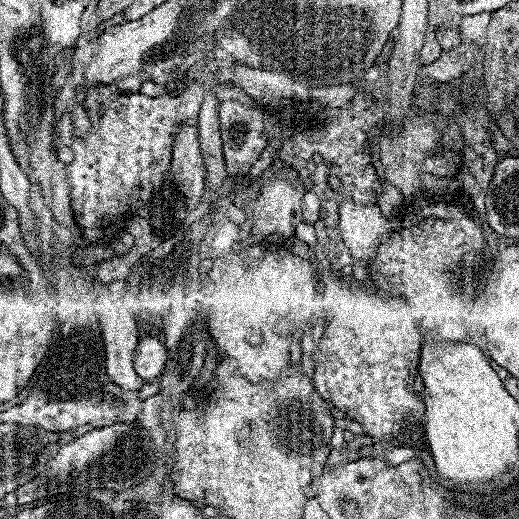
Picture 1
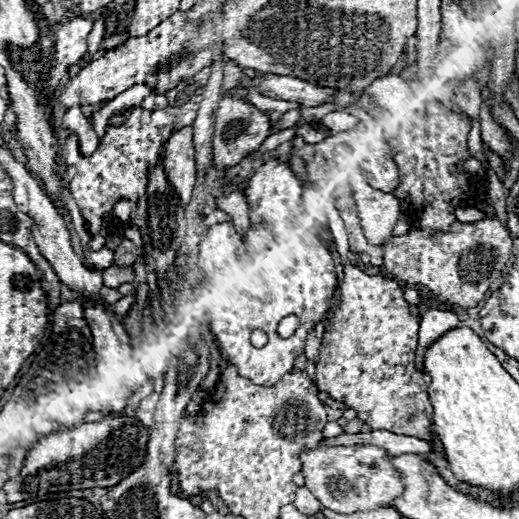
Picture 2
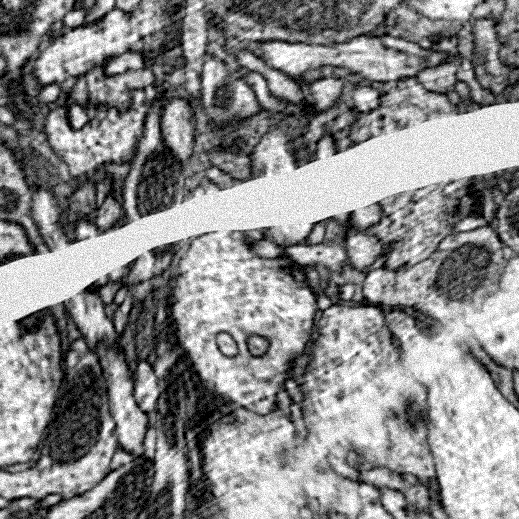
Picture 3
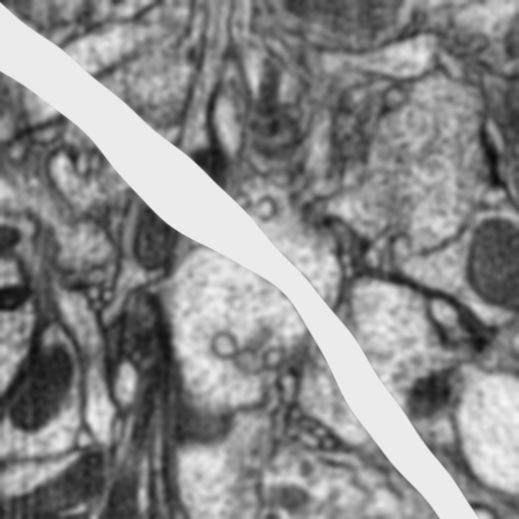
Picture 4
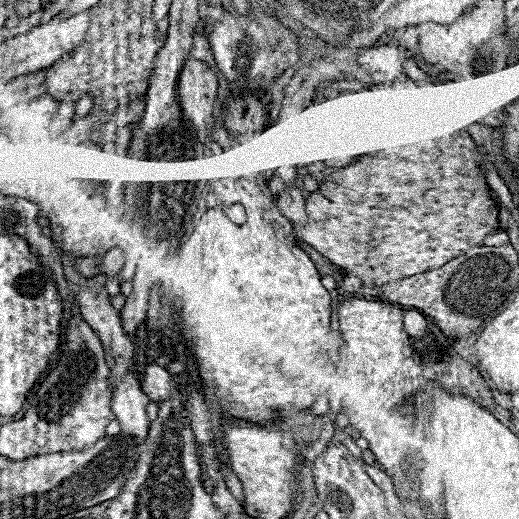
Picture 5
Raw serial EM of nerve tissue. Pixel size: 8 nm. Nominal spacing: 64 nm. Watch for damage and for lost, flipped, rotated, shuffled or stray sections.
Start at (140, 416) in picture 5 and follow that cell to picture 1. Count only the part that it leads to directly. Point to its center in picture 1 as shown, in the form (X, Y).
(121, 334)

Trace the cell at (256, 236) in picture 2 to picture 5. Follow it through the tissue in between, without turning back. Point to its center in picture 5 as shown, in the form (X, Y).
(292, 205)

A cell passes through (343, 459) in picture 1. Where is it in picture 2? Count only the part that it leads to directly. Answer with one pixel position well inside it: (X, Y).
(395, 445)

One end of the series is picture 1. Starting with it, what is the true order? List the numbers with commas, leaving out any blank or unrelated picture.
1, 2, 3, 4, 5

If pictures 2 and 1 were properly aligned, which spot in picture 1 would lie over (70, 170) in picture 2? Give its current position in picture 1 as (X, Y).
(61, 156)

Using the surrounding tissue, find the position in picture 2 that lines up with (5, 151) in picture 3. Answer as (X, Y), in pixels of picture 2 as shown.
(13, 177)

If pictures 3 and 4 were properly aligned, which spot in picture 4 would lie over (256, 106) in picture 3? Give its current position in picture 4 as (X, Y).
(297, 110)

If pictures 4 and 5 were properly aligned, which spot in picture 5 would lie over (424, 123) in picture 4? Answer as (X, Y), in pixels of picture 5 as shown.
(410, 175)

